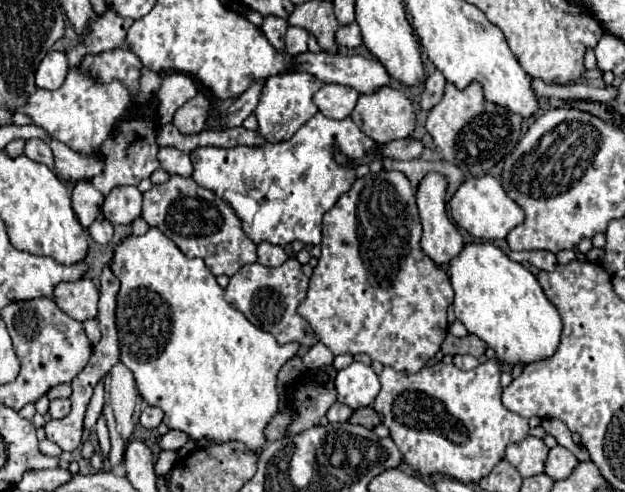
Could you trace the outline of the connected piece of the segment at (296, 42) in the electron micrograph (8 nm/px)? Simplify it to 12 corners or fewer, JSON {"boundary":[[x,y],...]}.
{"boundary":[[296,26],[286,32],[286,52],[308,50],[308,32]]}

